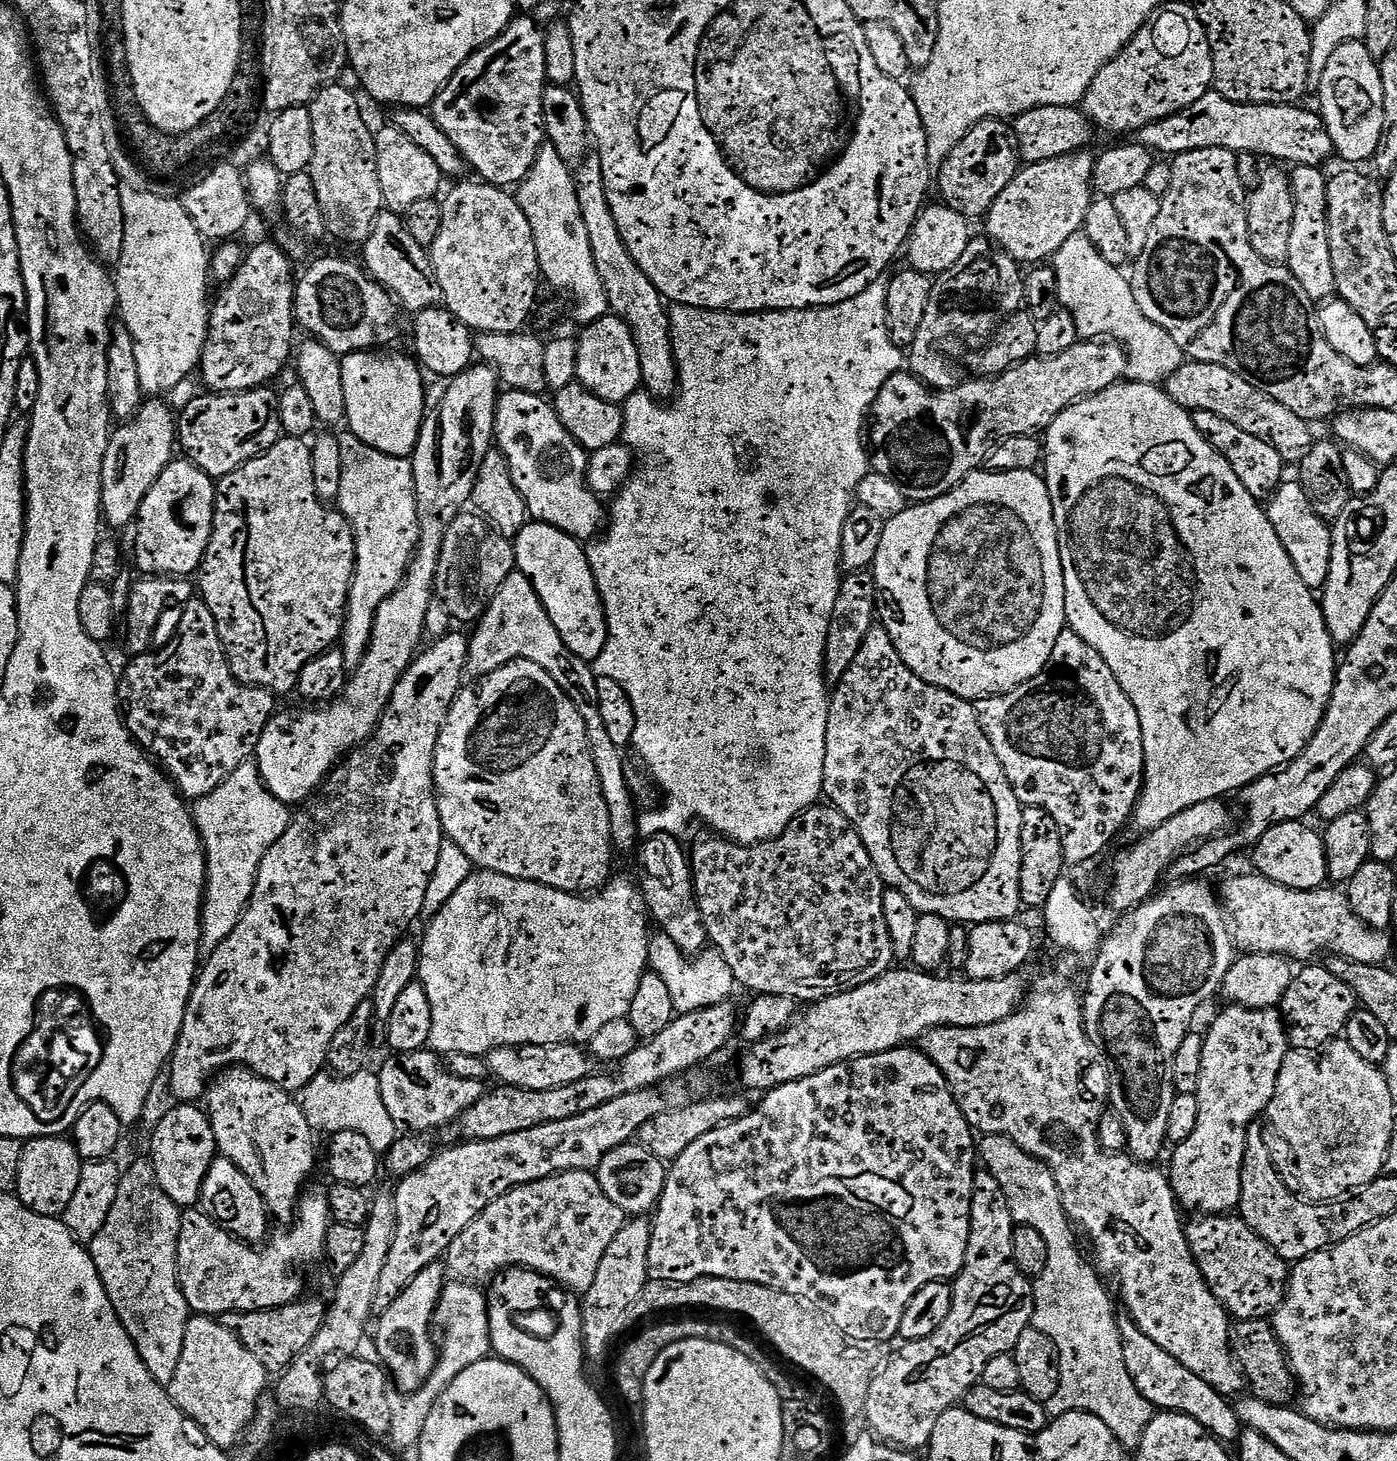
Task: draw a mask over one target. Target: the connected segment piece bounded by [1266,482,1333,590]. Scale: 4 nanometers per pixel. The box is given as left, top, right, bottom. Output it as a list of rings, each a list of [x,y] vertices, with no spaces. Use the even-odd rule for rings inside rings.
[[[1296,482],[1281,484],[1280,489],[1267,501],[1266,511],[1282,546],[1286,546],[1298,574],[1302,574],[1309,588],[1323,589],[1328,582],[1332,554],[1333,529],[1329,521],[1323,520],[1310,506],[1303,488]]]

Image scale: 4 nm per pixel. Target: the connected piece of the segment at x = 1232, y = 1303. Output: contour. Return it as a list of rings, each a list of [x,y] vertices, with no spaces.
[[[1231,1215],[1205,1216],[1197,1219],[1197,1224],[1189,1223],[1186,1231],[1188,1242],[1192,1245],[1192,1253],[1204,1275],[1204,1282],[1212,1287],[1212,1292],[1218,1302],[1227,1310],[1229,1317],[1240,1319],[1240,1322],[1251,1322],[1267,1317],[1283,1302],[1284,1294],[1288,1290],[1290,1279],[1289,1261],[1283,1260],[1259,1234],[1242,1218],[1233,1218]]]

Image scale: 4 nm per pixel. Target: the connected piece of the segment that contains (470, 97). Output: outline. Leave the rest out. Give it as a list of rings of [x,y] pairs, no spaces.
[[[520,14],[513,18],[501,36],[490,41],[485,48],[479,48],[479,50],[449,78],[446,87],[436,95],[435,100],[433,100],[430,105],[430,115],[432,119],[436,121],[436,125],[440,127],[442,134],[446,134],[446,138],[450,138],[450,142],[452,142],[462,154],[465,165],[467,165],[471,171],[473,168],[473,170],[480,175],[477,177],[479,177],[483,183],[492,184],[496,188],[505,190],[515,189],[524,181],[526,174],[530,174],[530,166],[534,166],[540,149],[543,148],[546,143],[546,137],[544,137],[544,123],[546,123],[546,117],[543,114],[543,92],[545,85],[548,84],[548,79],[546,78],[545,29],[543,27],[539,28],[532,19],[533,17],[528,14]]]

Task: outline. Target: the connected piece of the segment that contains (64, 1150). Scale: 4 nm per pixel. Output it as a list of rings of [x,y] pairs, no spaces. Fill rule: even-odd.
[[[43,1136],[29,1140],[22,1150],[22,1166],[18,1166],[18,1182],[15,1195],[34,1214],[63,1217],[74,1190],[78,1190],[78,1178],[82,1178],[85,1161],[81,1160],[75,1143],[64,1136]]]

